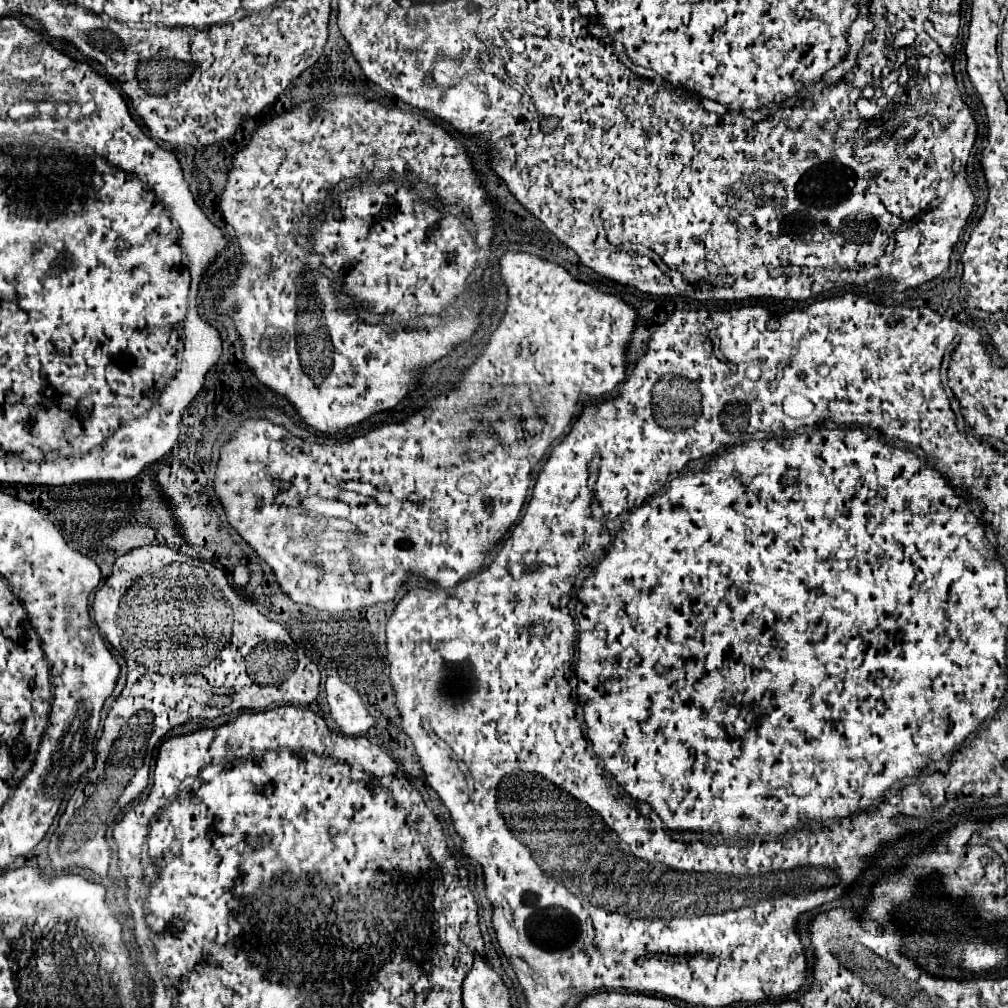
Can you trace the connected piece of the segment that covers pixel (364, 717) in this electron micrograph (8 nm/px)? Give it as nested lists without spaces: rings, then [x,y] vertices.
[[[330,676],[326,680],[330,716],[346,736],[362,736],[374,726],[374,718],[368,714],[360,694],[340,678]]]

